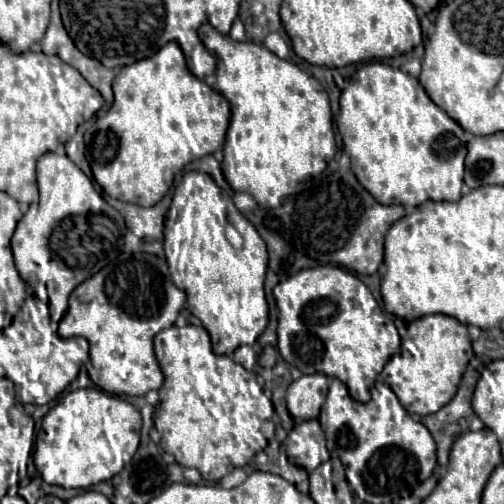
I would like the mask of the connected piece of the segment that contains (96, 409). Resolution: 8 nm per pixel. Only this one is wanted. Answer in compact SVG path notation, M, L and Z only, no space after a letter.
M80 388L68 392L42 420L42 428L36 433L34 464L42 474L46 484L56 484L62 488L88 488L92 484L110 480L116 476L126 460L134 456L140 443L142 418L140 412L119 396L109 395L98 388Z

